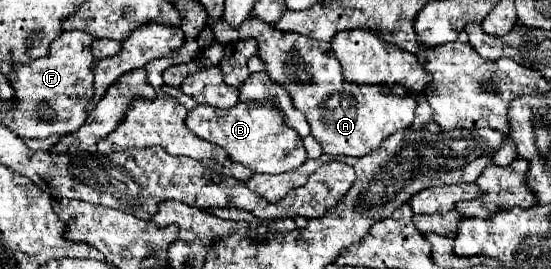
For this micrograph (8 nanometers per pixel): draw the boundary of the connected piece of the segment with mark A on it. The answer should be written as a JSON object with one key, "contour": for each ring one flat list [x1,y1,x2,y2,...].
{"contour":[[247,18,237,28,237,36,255,36,257,56,265,62,265,70,277,84,283,84,283,88,289,90,295,108,305,114,313,136,321,142,325,154,371,154,393,132,405,130,413,124,413,112,417,108,413,94,393,96,387,94,385,86,347,82,329,42,313,40,295,32,279,32,273,24,259,18]]}

